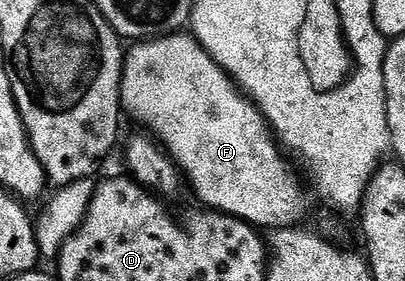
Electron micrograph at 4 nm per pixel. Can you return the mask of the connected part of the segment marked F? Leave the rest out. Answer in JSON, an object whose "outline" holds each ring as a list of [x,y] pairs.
{"outline":[[[189,32],[167,34],[152,40],[141,40],[136,43],[133,51],[126,53],[121,67],[121,109],[126,115],[129,114],[141,126],[146,126],[148,133],[163,147],[166,154],[177,163],[177,169],[181,171],[184,181],[193,189],[193,194],[202,202],[202,207],[213,212],[220,212],[230,218],[239,218],[248,222],[254,228],[266,226],[266,231],[286,230],[288,226],[296,226],[304,223],[305,213],[309,210],[309,198],[301,187],[301,178],[293,171],[293,166],[288,162],[290,159],[283,153],[268,120],[261,115],[261,109],[250,100],[242,91],[241,87],[225,73],[225,69],[211,57],[205,49],[197,43],[196,38]]]}

